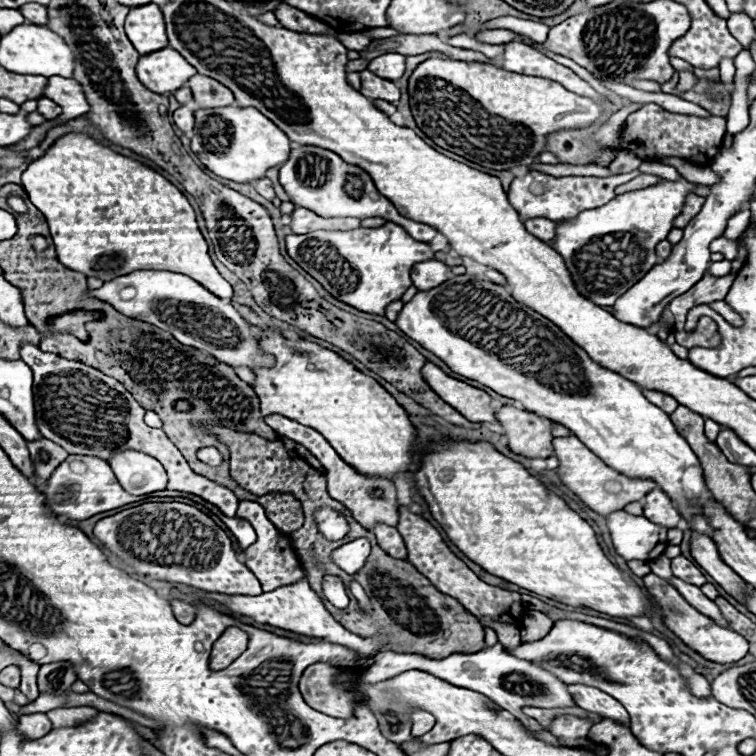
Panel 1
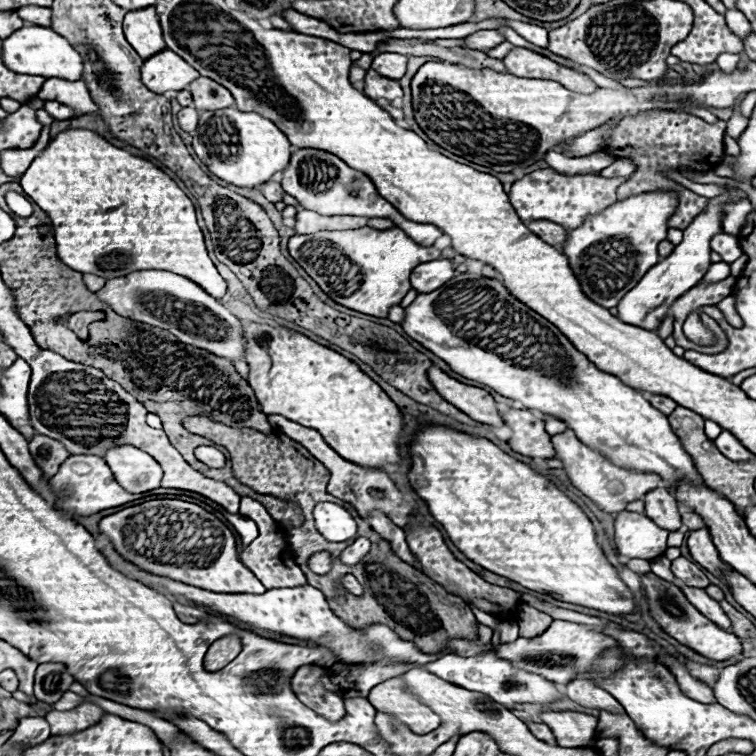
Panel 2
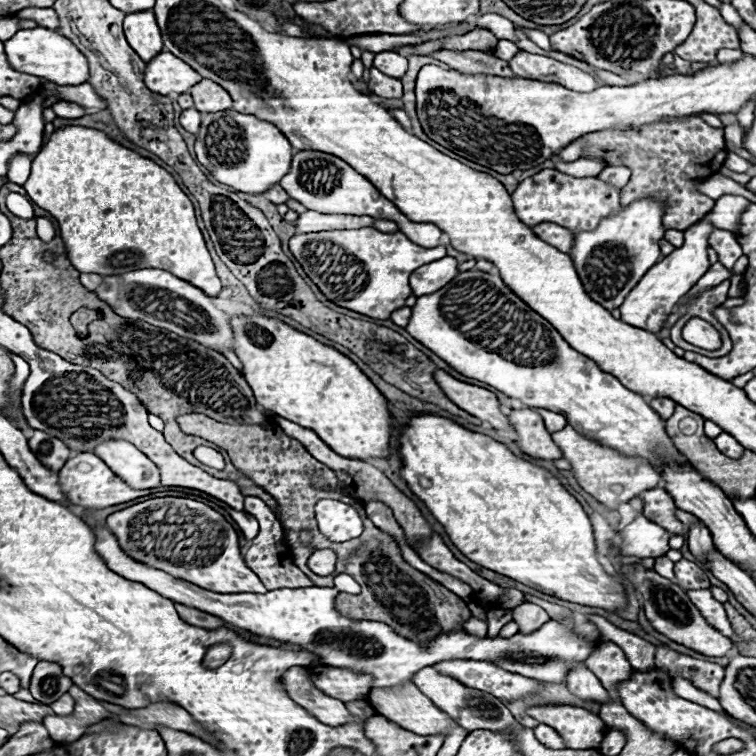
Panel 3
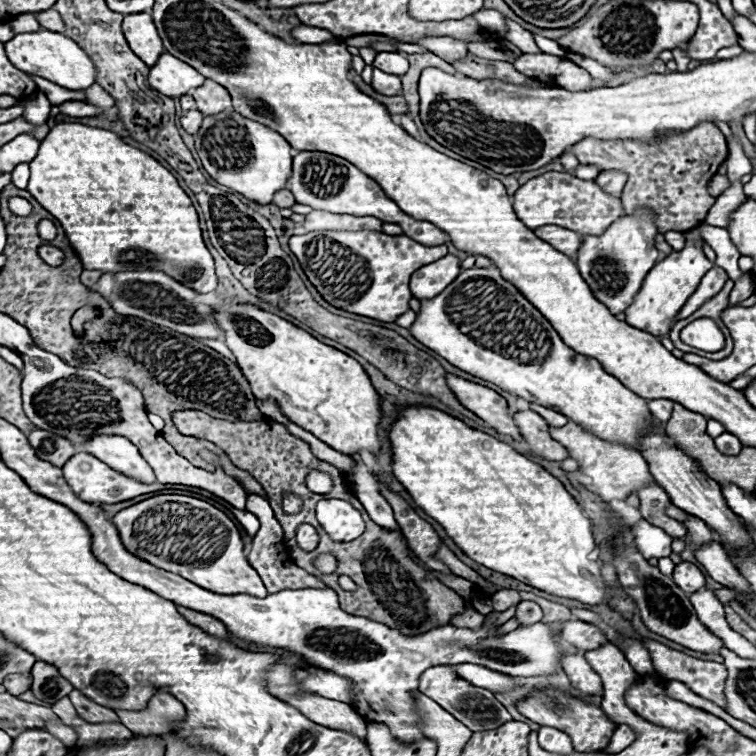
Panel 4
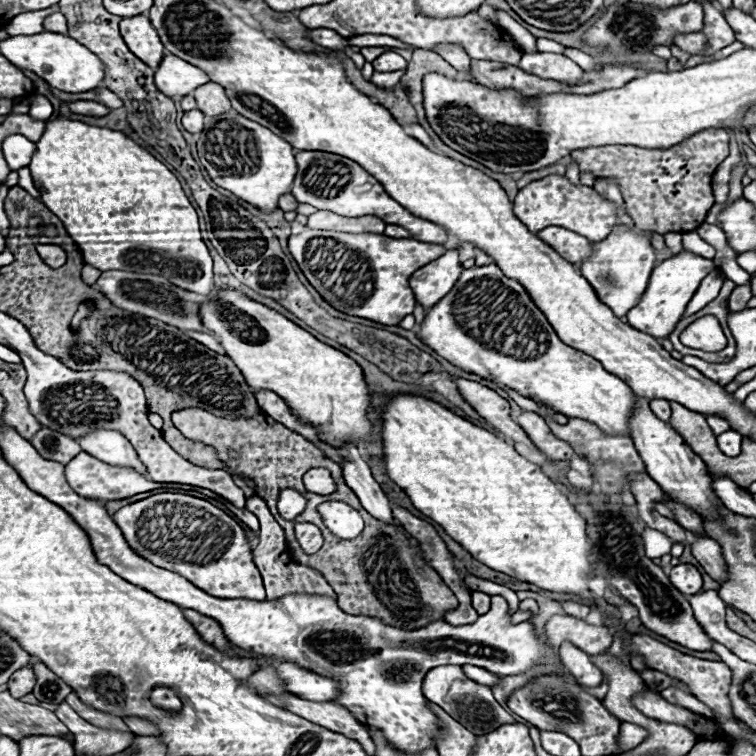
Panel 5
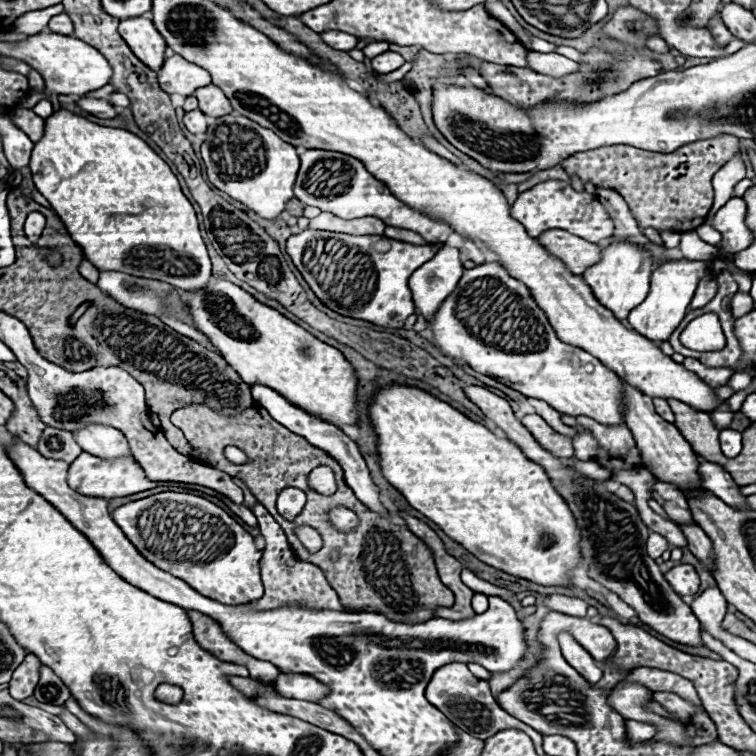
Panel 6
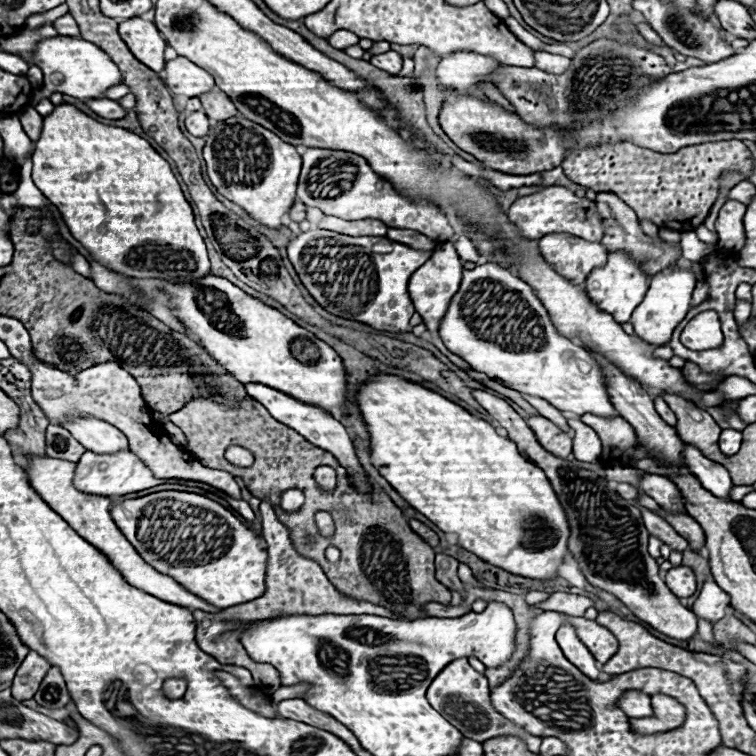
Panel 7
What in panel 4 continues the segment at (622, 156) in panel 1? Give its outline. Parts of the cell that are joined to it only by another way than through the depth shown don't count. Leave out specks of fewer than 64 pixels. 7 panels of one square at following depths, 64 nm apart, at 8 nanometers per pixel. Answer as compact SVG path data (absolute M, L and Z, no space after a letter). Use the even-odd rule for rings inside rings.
M600 172L600 176L596 178L596 182L604 188L604 192L610 192L614 196L620 196L626 180L628 176L624 172Z

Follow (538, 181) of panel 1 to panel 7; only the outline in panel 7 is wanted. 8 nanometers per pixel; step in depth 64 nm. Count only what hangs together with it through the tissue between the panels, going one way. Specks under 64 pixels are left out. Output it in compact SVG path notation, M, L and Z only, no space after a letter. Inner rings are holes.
M542 186L538 188L538 192L518 198L510 206L508 218L514 224L518 224L520 232L528 240L540 240L544 234L554 234L554 232L566 232L584 240L602 240L606 232L606 226L602 216L598 214L596 202L588 198L578 198L572 190L564 186Z

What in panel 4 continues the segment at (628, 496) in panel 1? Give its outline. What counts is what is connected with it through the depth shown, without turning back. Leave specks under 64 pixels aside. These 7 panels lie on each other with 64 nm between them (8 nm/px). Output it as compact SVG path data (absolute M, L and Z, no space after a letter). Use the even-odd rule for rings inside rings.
M568 422L562 428L552 428L550 434L554 436L554 440L558 440L562 446L566 446L568 456L578 462L580 472L592 480L586 488L590 492L598 494L604 502L626 500L630 494L638 492L638 488L644 488L644 486L656 482L654 476L650 476L650 466L646 464L644 456L638 450L626 448L622 444L600 440L574 422Z

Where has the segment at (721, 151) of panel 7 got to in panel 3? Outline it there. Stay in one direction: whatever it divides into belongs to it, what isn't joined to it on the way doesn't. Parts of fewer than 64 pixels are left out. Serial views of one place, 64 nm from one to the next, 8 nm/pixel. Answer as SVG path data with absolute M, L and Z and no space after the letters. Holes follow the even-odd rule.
M690 116L686 120L662 120L638 129L604 130L587 134L585 138L587 147L582 158L596 158L608 166L628 166L632 170L628 184L620 190L622 206L644 196L662 200L666 204L666 214L662 218L666 230L686 230L712 210L714 200L700 194L696 184L718 172L726 160L728 152L722 128L712 128L702 118Z

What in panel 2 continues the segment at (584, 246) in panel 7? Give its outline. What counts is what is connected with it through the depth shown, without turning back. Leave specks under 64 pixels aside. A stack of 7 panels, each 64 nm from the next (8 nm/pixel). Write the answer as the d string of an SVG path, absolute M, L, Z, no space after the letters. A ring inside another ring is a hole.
M534 220L528 224L530 232L534 232L538 238L542 238L546 244L554 246L554 248L562 248L562 242L566 238L566 230L550 220Z

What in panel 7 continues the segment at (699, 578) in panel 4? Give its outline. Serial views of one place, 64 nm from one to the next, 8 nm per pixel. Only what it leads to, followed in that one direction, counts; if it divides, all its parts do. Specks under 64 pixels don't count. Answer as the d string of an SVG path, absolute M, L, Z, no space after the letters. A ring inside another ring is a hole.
M676 566L668 570L666 584L678 598L686 598L696 592L696 576L688 566Z

